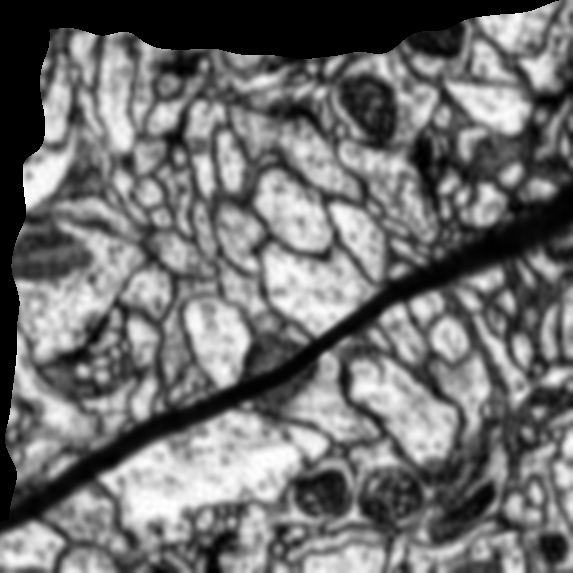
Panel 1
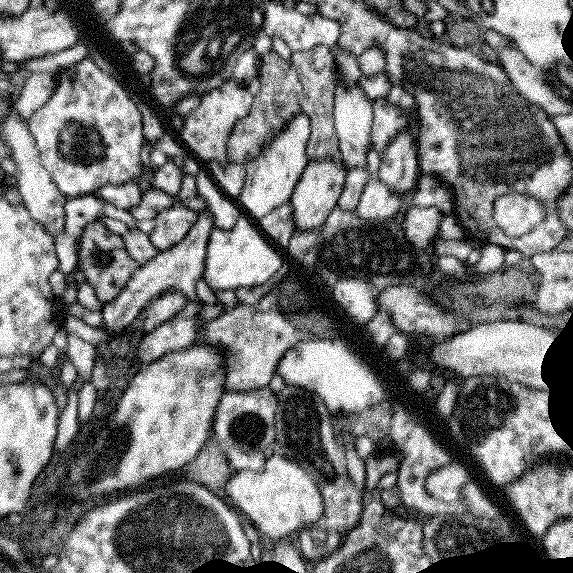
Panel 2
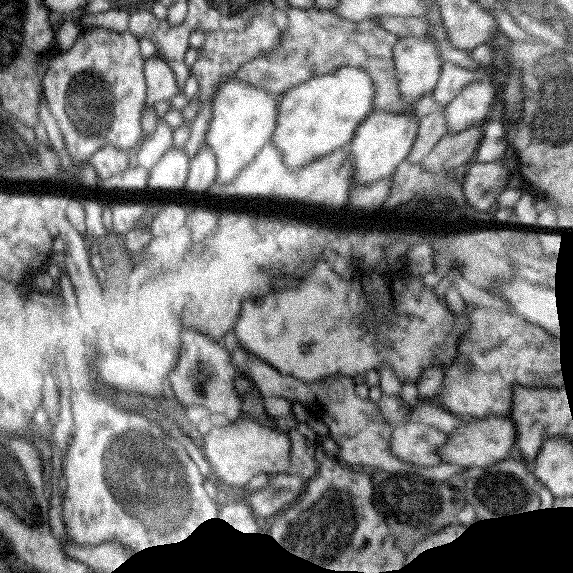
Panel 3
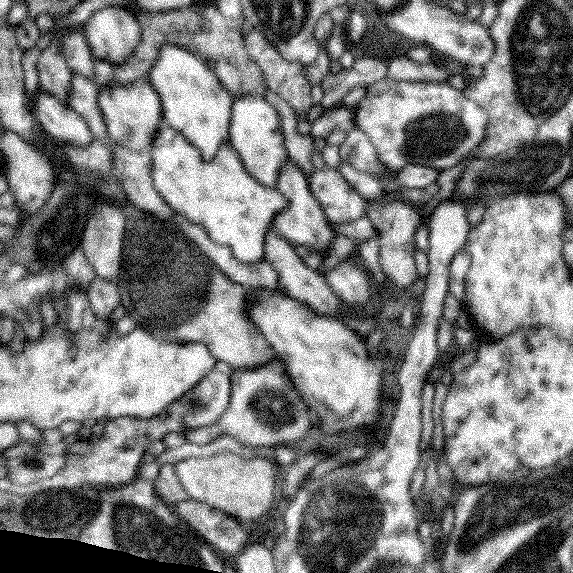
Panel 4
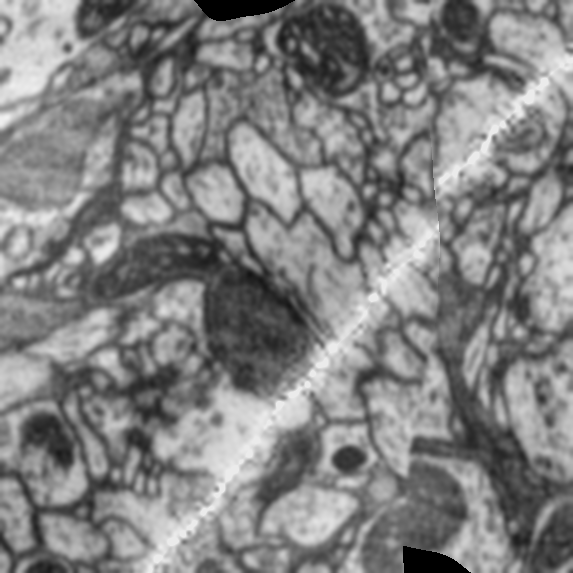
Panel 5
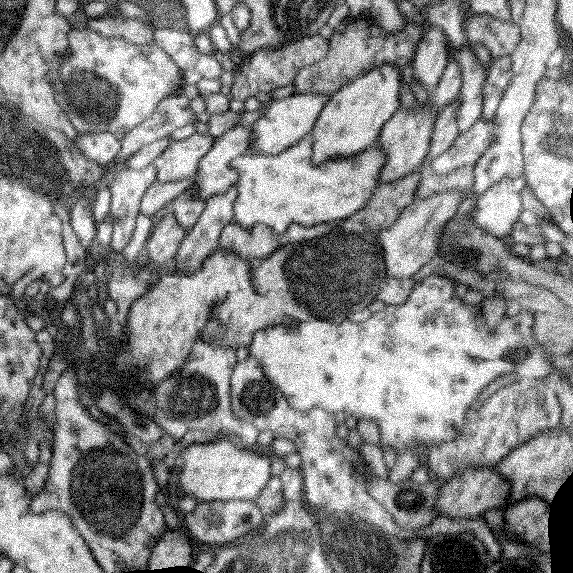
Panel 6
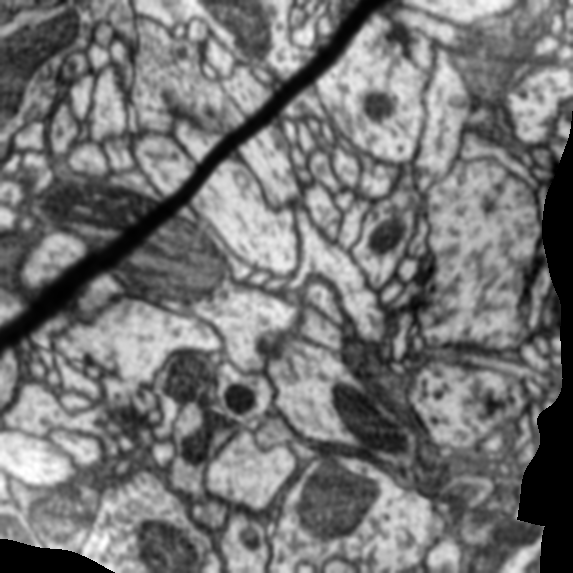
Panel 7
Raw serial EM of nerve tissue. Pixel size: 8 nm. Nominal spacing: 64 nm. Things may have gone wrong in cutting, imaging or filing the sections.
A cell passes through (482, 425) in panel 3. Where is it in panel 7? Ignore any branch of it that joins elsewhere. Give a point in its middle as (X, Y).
(36, 462)

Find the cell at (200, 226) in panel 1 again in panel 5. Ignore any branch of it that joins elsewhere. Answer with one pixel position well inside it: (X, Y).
(172, 185)

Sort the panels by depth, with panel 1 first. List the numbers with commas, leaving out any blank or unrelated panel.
1, 6, 4, 3, 5, 2, 7

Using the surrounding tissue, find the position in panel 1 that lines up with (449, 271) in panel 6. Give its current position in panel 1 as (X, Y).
(190, 396)

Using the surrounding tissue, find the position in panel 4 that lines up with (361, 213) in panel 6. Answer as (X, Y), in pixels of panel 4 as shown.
(146, 184)

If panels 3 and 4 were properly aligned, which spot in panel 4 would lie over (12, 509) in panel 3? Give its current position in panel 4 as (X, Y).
(483, 544)

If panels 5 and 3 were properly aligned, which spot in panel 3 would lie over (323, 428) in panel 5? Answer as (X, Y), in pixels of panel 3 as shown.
(222, 355)

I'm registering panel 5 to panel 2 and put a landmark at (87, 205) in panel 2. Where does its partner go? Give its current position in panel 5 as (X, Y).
(508, 186)

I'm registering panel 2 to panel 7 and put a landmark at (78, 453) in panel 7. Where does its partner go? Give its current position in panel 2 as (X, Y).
(441, 486)

